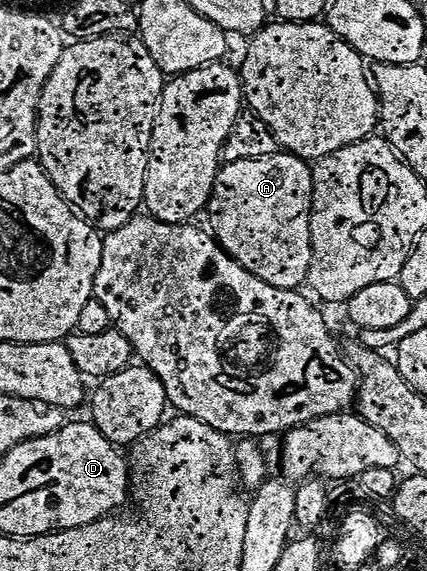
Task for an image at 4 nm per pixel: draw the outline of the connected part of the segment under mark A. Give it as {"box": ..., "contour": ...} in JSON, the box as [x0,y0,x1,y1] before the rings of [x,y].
{"box":[209,153,314,291],"contour":[[[280,153],[228,163],[220,170],[215,197],[209,204],[210,214],[215,214],[213,234],[231,258],[261,281],[286,291],[302,288],[311,268],[311,198],[314,192],[312,164],[298,155]]]}

